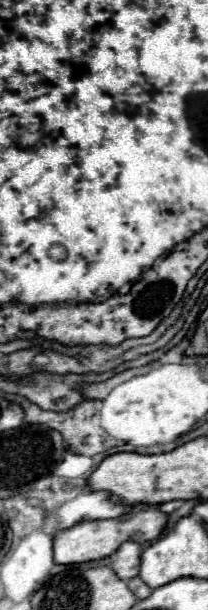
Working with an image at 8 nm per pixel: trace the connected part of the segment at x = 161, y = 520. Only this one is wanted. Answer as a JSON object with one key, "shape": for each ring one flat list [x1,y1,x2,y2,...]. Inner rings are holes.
{"shape":[[139,510,131,512,119,518,109,520,91,520,91,522,79,522,67,530,59,530,53,538,53,560,57,564,81,564,81,562,93,562,101,560,109,554,113,554,125,540,137,540,139,544,145,544,161,534,161,530,167,524,167,516,161,510]]}

